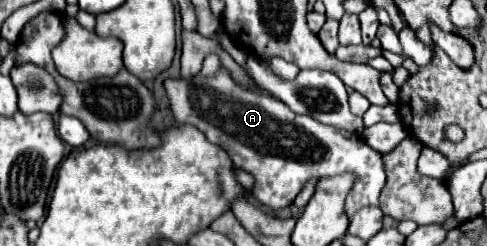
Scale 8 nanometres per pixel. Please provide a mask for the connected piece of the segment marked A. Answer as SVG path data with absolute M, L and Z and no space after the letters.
M220 67L220 75L212 75L212 79L204 79L202 73L192 79L166 79L164 89L174 119L194 125L208 141L226 149L234 165L254 177L252 197L272 211L290 207L308 179L334 177L346 171L358 177L346 197L348 217L366 205L378 205L378 195L386 183L384 163L382 155L374 151L364 137L328 127L310 115L298 115L280 99L238 85L224 67Z

